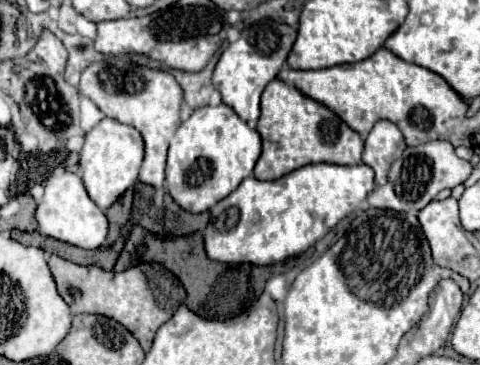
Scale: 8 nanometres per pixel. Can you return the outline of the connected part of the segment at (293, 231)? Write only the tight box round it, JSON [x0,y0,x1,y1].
[204,163,374,265]

